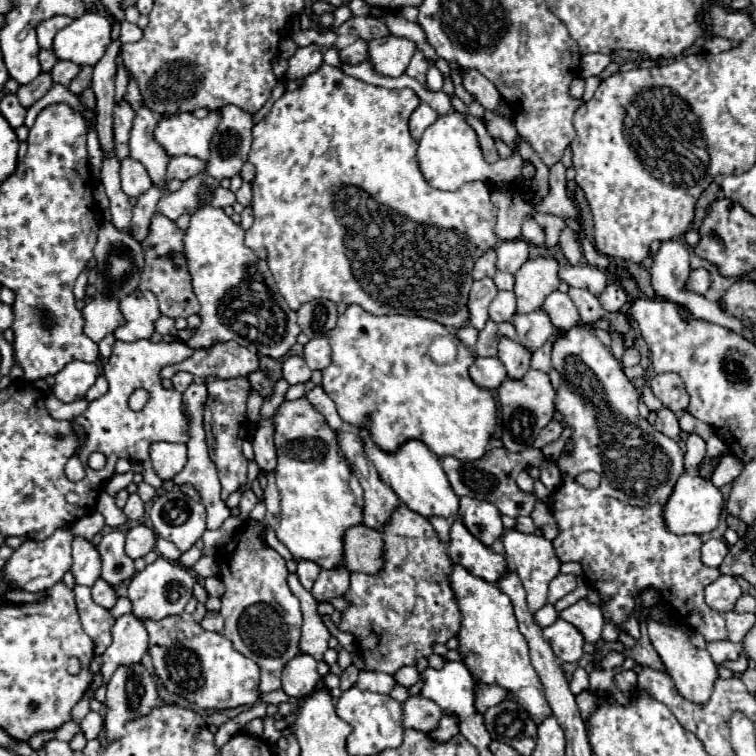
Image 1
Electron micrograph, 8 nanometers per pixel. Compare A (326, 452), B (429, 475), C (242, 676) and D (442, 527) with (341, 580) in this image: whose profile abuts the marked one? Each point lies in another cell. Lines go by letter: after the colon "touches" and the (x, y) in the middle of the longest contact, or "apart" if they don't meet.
A: touches (332, 569)
B: apart
C: apart
D: apart

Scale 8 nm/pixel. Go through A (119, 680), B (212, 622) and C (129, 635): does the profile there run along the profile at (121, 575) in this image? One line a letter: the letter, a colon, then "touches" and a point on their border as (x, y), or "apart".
A: apart
B: apart
C: apart

